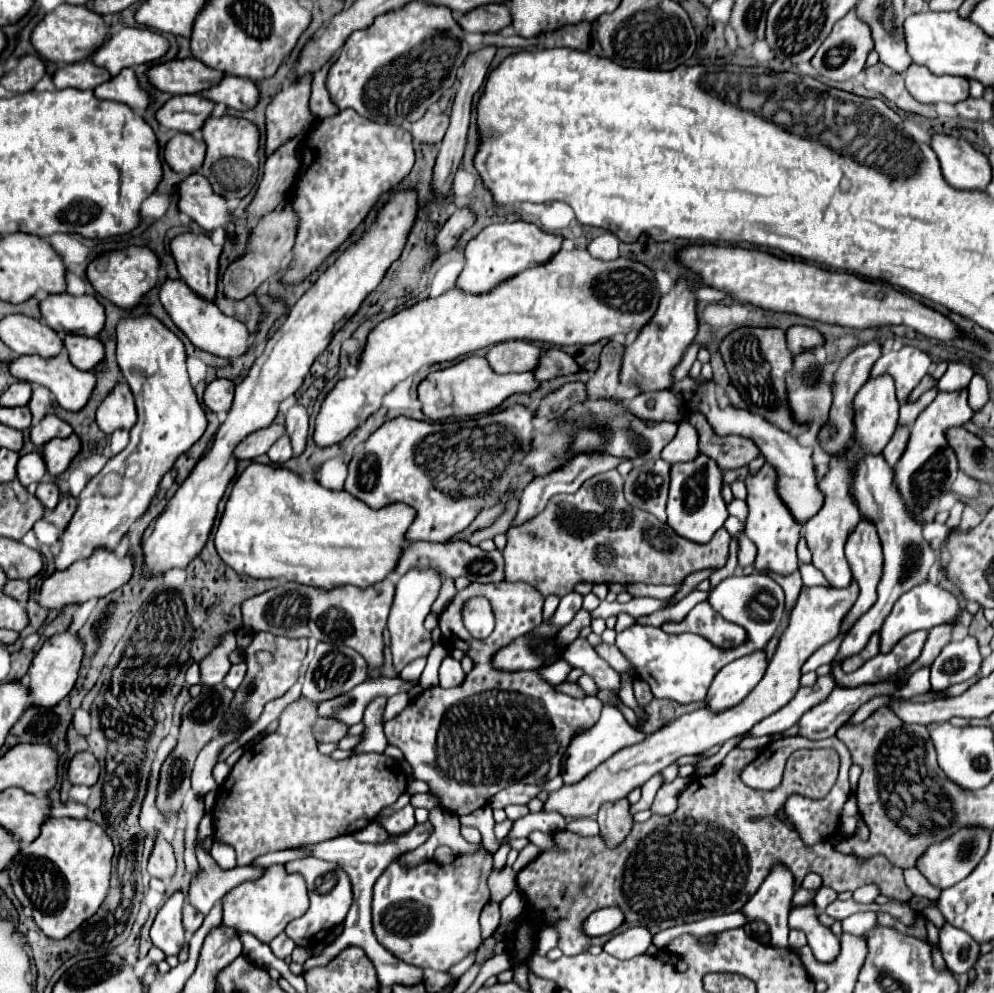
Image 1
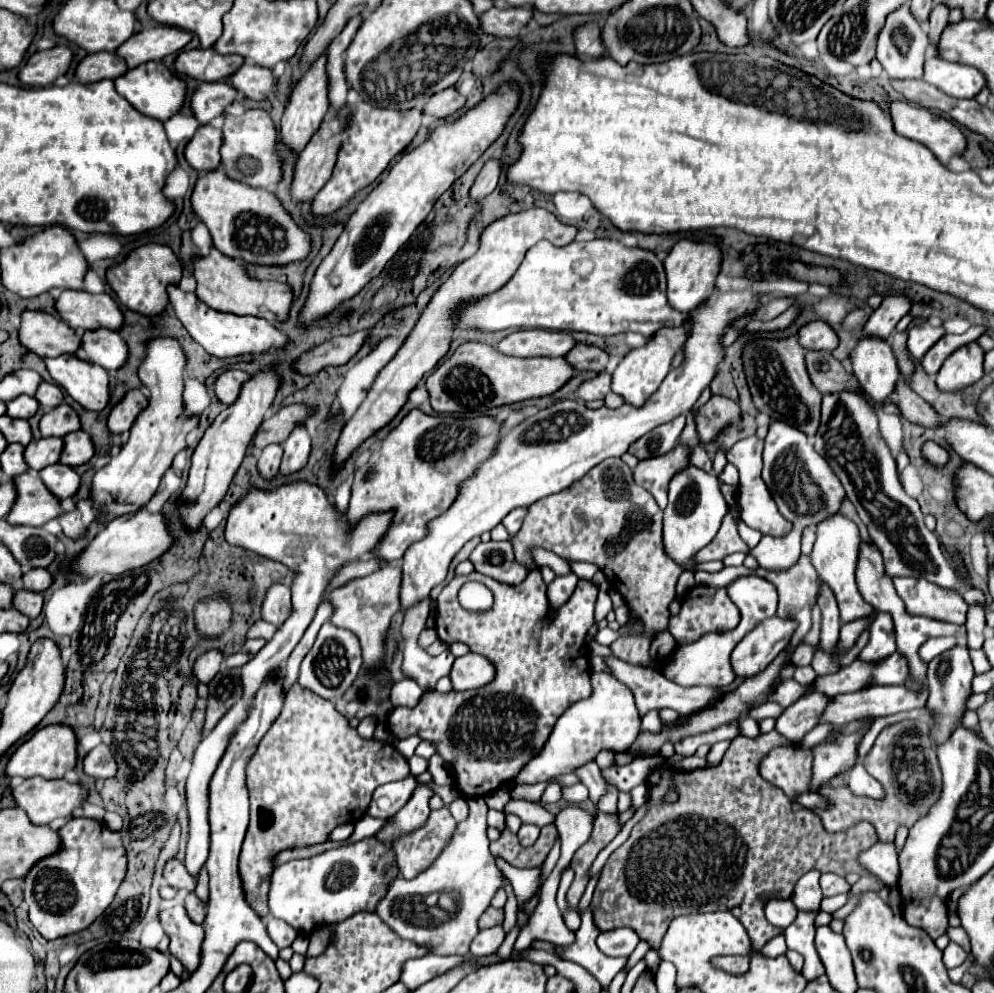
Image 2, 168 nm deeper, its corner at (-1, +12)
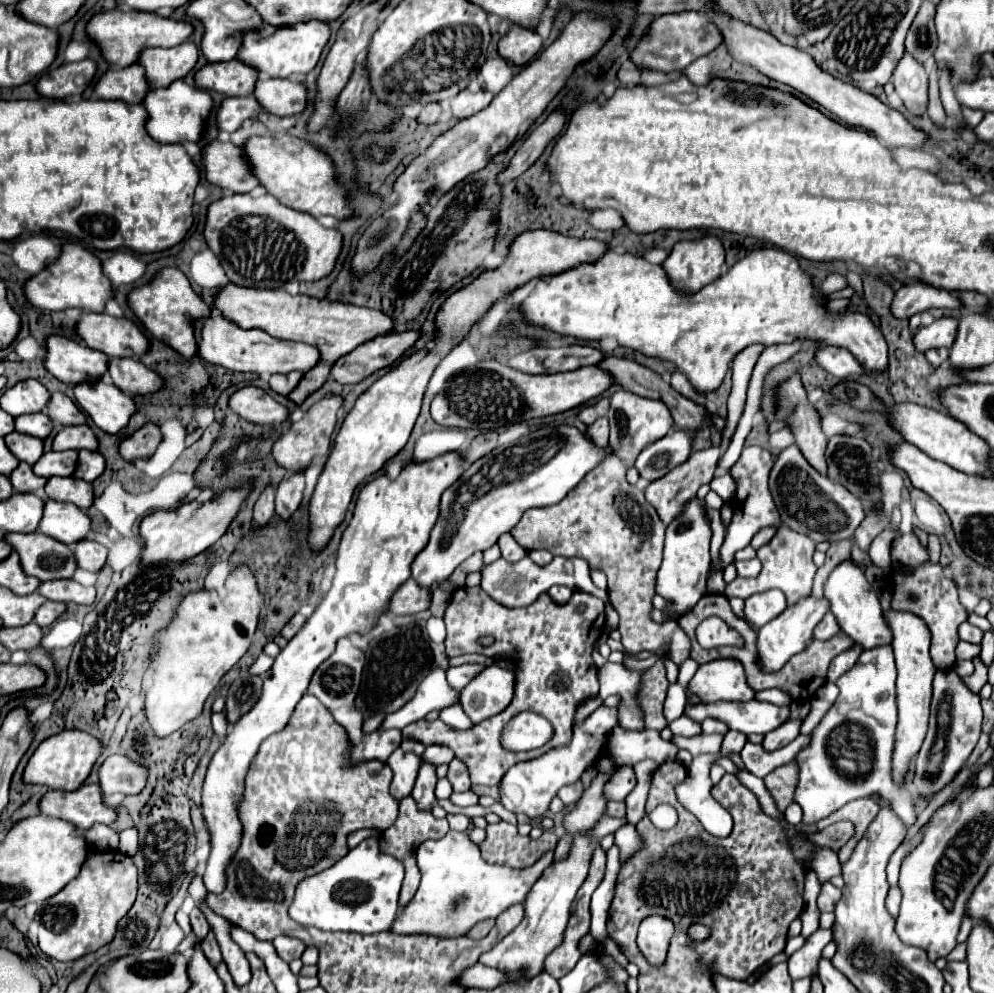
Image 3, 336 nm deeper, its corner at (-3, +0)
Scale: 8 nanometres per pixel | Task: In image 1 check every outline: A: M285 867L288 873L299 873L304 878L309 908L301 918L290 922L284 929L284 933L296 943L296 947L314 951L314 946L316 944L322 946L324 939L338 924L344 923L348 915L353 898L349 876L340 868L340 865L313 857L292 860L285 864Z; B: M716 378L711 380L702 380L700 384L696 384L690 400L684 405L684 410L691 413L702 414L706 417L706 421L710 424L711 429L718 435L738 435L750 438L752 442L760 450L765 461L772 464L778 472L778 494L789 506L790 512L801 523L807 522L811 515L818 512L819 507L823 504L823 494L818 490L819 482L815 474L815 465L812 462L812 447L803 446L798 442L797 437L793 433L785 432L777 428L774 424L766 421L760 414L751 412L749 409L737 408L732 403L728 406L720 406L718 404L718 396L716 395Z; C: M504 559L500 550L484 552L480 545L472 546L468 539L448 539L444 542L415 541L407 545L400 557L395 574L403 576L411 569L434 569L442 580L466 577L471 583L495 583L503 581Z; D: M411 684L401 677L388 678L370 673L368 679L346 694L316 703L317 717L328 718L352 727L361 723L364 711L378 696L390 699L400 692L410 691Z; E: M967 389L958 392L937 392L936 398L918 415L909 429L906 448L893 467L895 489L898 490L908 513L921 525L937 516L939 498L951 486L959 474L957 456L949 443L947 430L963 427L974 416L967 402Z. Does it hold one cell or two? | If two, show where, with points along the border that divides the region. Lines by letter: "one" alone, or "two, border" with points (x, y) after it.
A: one
B: one
C: one
D: one
E: one

